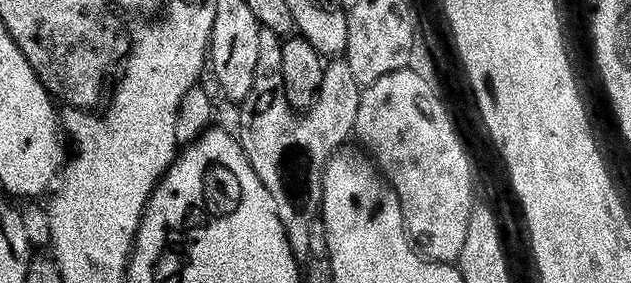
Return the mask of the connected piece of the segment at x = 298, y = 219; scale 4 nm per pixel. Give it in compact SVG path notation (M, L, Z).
M262 29L260 33L260 55L256 66L255 81L252 84L250 96L244 102L246 116L242 123L246 132L240 135L240 142L246 148L250 164L256 169L260 181L268 189L272 201L276 201L276 209L280 213L280 221L286 230L288 241L299 260L311 258L312 225L319 222L322 209L322 194L324 193L324 177L326 166L331 159L339 154L338 151L354 135L356 113L360 113L360 101L363 88L352 77L352 69L345 61L334 61L326 67L326 76L322 82L322 90L318 92L318 100L309 111L299 114L286 100L284 90L286 82L282 76L282 43L279 36L272 31Z

